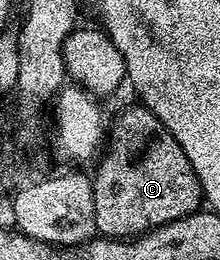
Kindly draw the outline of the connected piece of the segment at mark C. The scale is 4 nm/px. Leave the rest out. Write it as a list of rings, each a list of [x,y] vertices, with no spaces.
[[[143,105],[136,106],[119,112],[111,119],[103,154],[95,163],[97,172],[92,172],[91,175],[96,234],[109,239],[127,240],[138,236],[153,227],[187,217],[203,203],[199,177],[195,177],[195,169],[191,169],[191,161],[187,161],[187,153],[179,149],[179,141],[171,137],[171,133],[161,124],[159,117],[155,117],[155,113],[148,111]]]

